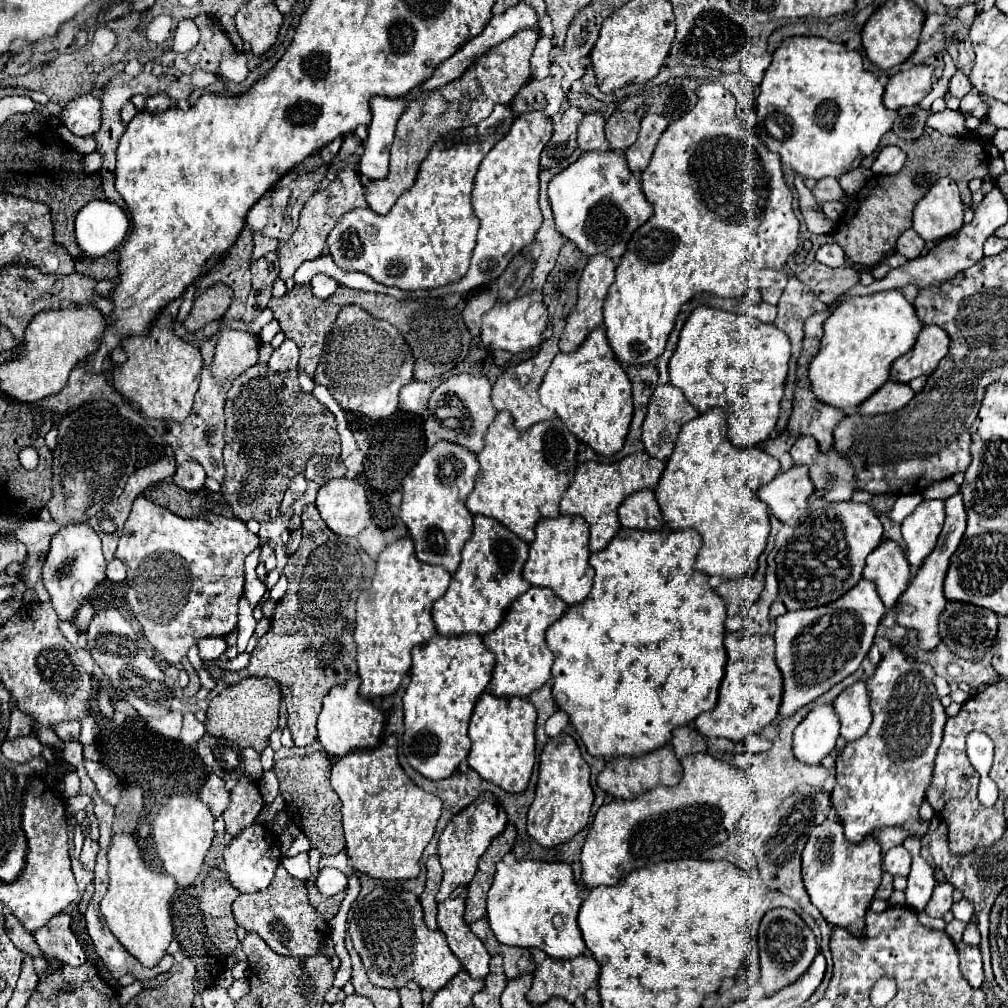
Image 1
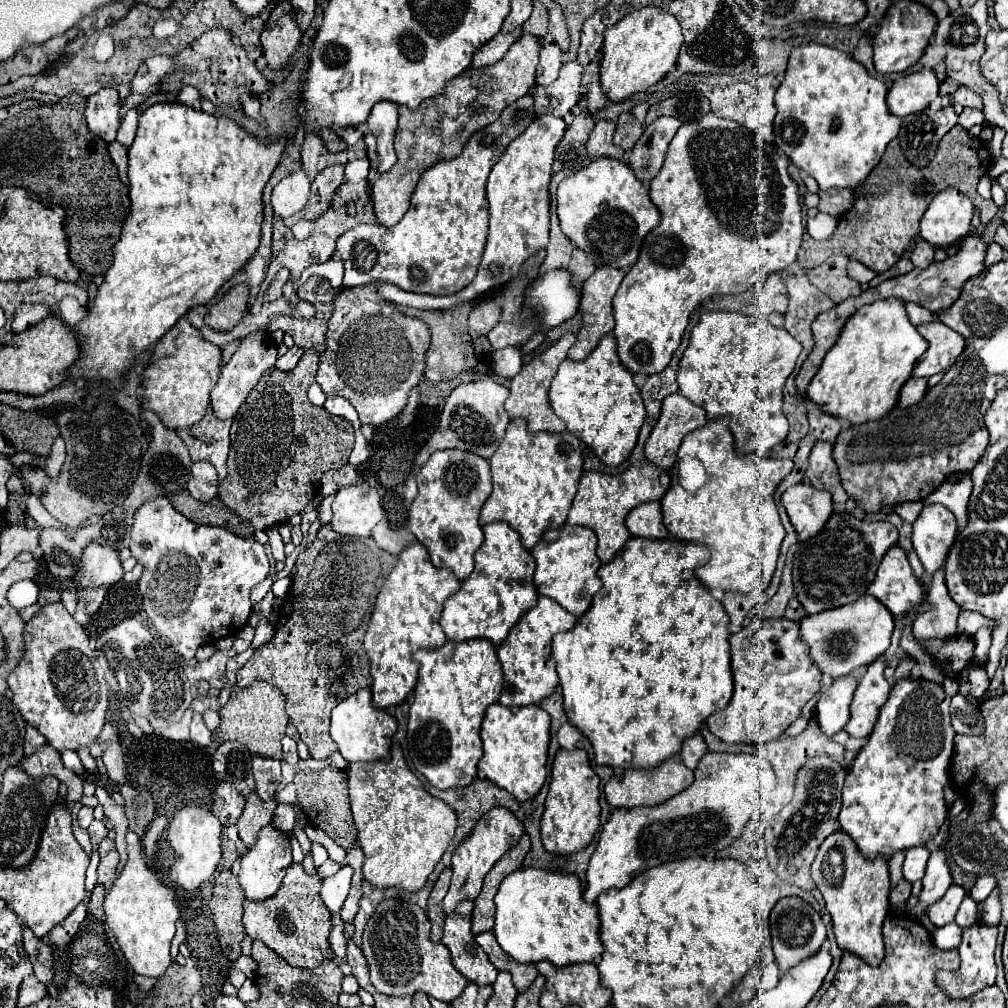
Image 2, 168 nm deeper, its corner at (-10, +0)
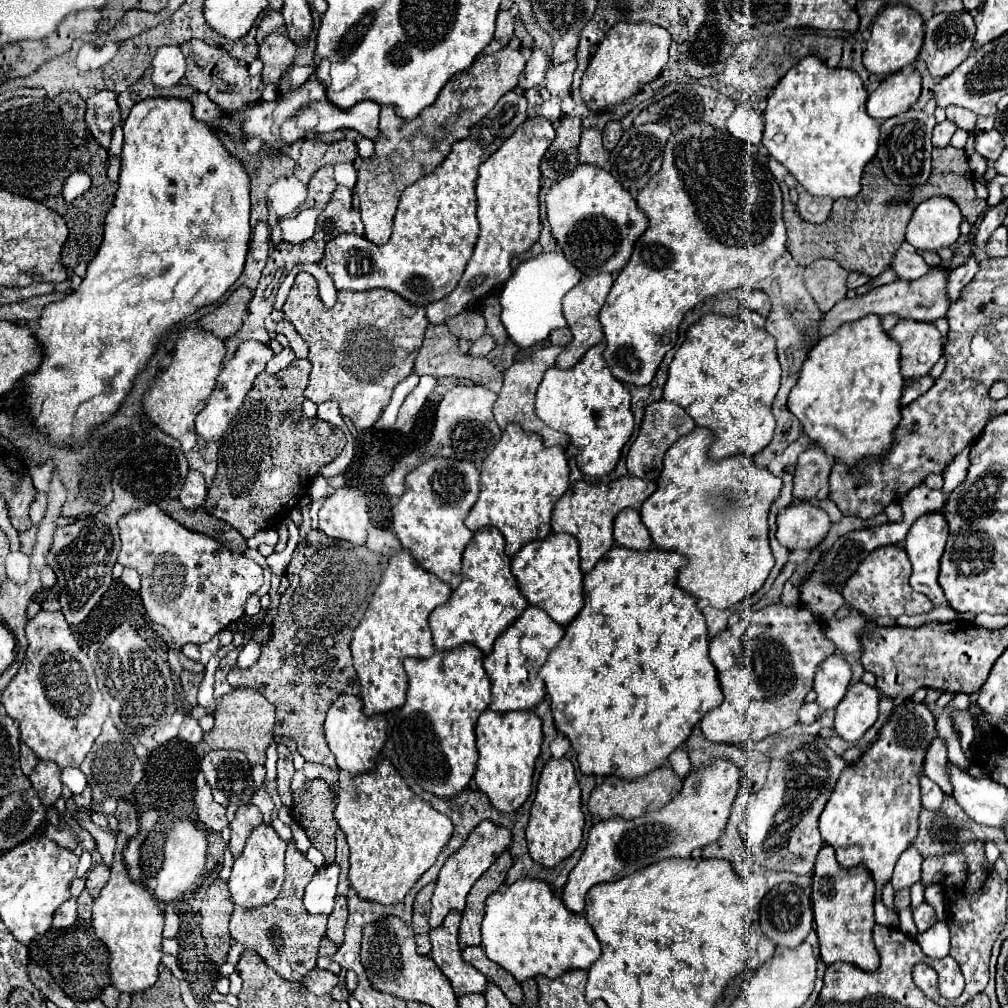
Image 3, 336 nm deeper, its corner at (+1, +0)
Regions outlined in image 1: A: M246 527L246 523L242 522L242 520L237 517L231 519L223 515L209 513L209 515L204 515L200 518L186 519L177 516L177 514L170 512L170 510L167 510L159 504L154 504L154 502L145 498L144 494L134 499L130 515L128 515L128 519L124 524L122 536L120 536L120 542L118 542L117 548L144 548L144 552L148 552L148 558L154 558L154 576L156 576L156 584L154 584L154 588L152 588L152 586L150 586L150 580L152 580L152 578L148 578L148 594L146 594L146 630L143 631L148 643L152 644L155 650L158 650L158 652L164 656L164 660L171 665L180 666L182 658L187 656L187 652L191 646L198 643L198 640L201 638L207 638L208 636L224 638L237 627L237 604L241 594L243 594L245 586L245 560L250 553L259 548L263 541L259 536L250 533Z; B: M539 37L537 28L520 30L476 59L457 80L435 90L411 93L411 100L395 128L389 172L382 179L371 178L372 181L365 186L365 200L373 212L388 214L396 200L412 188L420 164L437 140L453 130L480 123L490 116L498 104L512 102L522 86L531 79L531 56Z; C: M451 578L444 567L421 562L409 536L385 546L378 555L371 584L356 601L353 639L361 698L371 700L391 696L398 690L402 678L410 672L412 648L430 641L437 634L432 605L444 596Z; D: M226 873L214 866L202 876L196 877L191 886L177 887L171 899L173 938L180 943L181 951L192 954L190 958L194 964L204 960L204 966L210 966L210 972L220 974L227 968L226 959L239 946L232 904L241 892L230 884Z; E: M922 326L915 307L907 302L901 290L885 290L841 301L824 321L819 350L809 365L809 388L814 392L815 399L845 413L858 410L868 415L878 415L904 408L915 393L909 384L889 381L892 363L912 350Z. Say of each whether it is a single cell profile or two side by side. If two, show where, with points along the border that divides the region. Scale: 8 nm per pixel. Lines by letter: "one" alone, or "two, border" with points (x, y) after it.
A: one
B: one
C: one
D: one
E: two, border (889, 381), (886, 381), (858, 409)

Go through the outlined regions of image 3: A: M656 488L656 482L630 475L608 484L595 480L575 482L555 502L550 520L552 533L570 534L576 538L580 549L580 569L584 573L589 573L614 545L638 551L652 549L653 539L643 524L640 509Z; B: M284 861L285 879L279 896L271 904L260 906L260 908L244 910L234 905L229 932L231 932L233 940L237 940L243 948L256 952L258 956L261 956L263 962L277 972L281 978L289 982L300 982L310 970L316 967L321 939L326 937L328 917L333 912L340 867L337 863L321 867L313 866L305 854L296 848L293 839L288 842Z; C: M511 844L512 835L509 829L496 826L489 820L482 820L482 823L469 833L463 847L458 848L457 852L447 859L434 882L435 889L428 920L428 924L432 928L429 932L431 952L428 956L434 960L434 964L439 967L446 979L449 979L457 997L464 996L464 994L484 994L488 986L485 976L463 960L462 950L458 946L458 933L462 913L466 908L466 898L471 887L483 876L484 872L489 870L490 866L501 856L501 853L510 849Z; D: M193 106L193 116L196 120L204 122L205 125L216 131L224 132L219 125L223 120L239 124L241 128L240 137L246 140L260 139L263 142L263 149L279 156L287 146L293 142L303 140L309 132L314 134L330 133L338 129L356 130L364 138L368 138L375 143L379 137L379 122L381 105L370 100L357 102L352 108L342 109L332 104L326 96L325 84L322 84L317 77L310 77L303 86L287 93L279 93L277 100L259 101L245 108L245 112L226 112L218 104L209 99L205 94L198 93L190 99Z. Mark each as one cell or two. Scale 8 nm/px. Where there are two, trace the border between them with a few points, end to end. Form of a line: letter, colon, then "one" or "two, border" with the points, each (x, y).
A: two, border (639, 511), (632, 508), (623, 509), (614, 518), (612, 533), (616, 544)
B: two, border (317, 867), (304, 888), (302, 904), (310, 913), (323, 914), (327, 917)
C: two, border (462, 912), (452, 910), (438, 926), (432, 929)
D: one

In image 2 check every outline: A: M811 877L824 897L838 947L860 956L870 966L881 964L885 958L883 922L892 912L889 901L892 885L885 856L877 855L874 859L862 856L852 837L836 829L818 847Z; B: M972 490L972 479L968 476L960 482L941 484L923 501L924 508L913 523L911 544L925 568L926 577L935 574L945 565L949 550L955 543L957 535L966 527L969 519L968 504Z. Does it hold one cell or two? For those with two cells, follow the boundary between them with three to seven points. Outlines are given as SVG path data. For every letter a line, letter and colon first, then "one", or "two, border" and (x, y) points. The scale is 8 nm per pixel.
A: one
B: two, border (925, 505), (940, 503), (945, 506), (955, 519), (956, 531), (958, 533)

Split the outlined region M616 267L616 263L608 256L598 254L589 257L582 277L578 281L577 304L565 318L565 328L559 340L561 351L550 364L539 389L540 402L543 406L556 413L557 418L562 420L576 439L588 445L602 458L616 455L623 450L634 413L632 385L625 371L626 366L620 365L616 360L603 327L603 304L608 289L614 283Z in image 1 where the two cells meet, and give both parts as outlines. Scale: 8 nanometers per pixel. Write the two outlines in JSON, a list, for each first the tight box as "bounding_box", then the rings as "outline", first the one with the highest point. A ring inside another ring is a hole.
[{"bounding_box":[559,254,616,354],"outline":[[[602,254],[589,257],[588,263],[582,272],[582,277],[577,286],[577,304],[565,318],[565,328],[559,340],[559,349],[566,354],[571,354],[578,350],[584,343],[592,330],[603,325],[603,304],[608,294],[608,289],[614,283],[616,263],[608,256]]]},{"bounding_box":[539,325,633,458],"outline":[[[600,325],[598,329],[590,332],[576,352],[566,354],[560,351],[550,364],[550,368],[540,384],[539,397],[543,406],[556,413],[557,418],[562,420],[569,432],[576,436],[576,439],[588,445],[594,450],[594,453],[601,455],[602,458],[616,455],[623,450],[633,418],[632,385],[625,369],[626,366],[620,365],[620,362],[616,360],[612,347],[608,343],[605,327]]]}]

